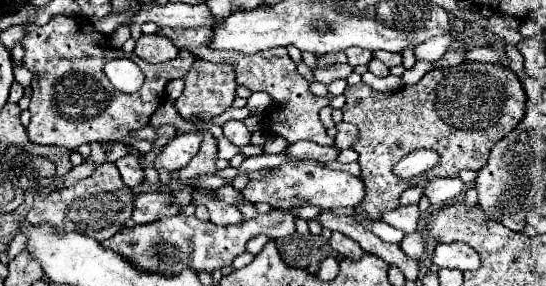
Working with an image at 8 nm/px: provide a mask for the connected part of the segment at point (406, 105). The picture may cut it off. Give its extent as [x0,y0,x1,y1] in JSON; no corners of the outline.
[342,63,526,221]

